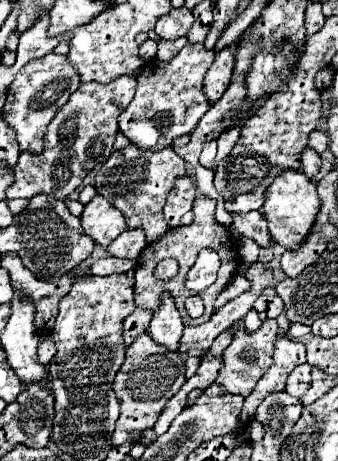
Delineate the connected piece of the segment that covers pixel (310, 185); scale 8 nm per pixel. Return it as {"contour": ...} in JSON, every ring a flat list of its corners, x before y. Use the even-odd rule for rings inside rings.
{"contour":[[305,147,303,155,301,155,301,167,303,167,303,171,279,173,275,183,271,183,271,187,267,187,267,195,265,195,265,203,263,203,263,217,269,223,271,239,289,251,299,247,299,243,309,233,309,229,315,221,315,215,319,213,319,197,315,191,315,183,311,181,321,167,319,153,311,147]]}

